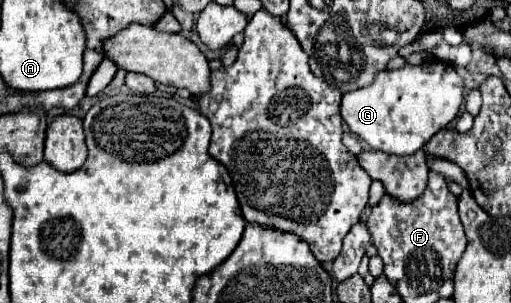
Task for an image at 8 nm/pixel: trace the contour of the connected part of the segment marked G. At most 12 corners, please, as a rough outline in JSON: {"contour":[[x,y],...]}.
{"contour":[[446,62],[384,70],[342,96],[368,148],[418,152],[462,104]]}

